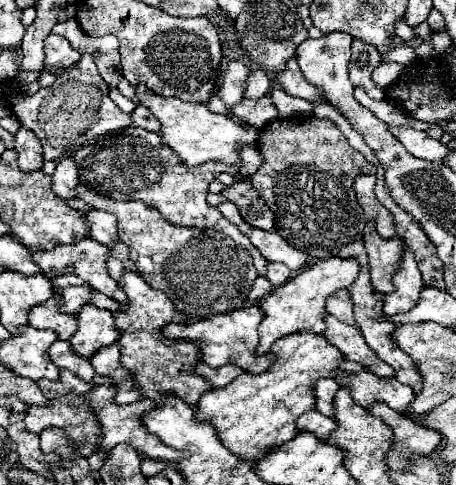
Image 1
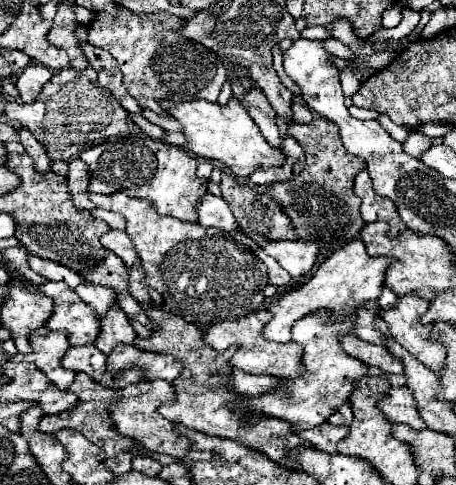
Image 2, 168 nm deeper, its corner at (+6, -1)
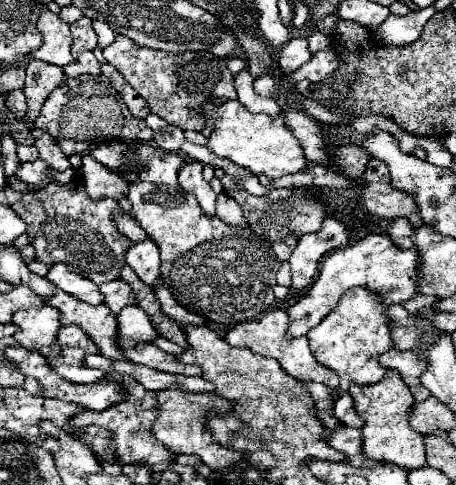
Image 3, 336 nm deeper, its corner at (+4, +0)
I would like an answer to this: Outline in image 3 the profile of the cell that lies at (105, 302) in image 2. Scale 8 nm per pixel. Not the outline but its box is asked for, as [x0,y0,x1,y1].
[100,279,136,315]

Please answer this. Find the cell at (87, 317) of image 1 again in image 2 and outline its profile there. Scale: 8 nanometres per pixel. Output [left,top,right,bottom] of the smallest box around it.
[94,308,136,356]

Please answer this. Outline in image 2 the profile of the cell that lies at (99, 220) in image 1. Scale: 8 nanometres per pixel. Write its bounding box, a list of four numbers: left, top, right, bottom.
[100,228,138,266]

